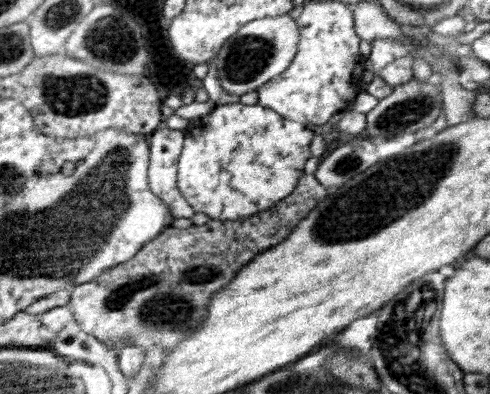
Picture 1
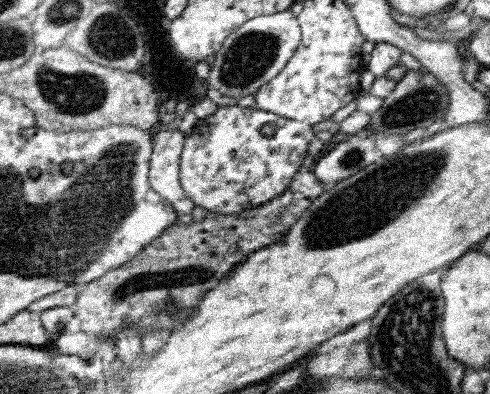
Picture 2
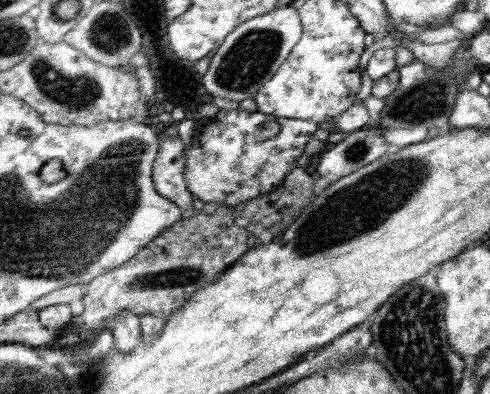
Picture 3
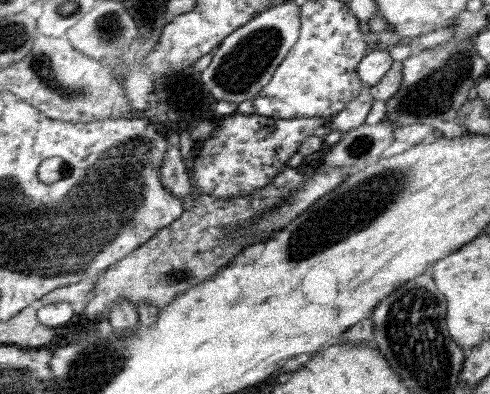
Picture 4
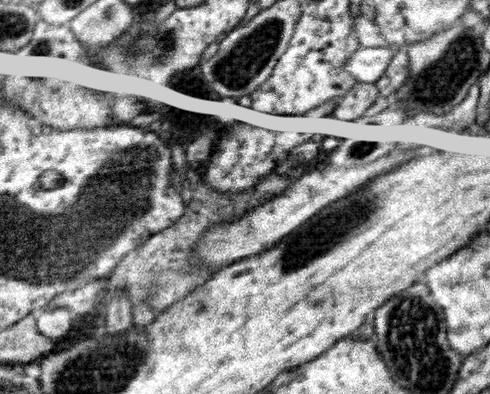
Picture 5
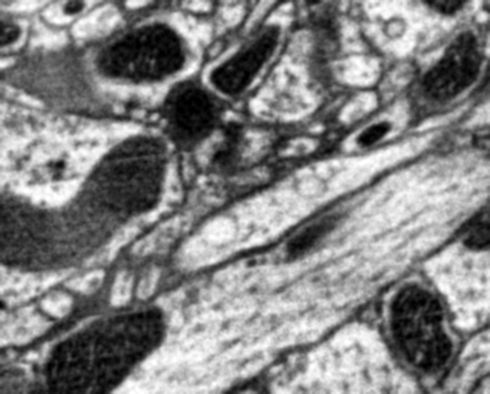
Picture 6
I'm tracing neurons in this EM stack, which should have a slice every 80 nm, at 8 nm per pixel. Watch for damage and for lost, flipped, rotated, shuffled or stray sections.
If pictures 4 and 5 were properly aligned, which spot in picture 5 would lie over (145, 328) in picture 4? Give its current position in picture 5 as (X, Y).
(142, 345)

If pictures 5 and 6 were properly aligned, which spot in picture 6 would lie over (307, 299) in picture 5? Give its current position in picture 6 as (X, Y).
(309, 290)

